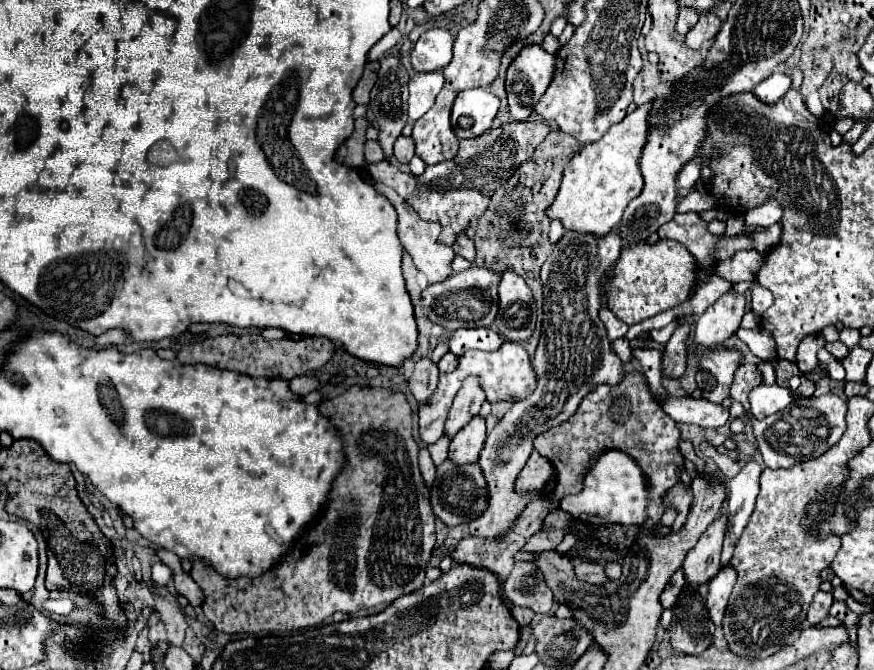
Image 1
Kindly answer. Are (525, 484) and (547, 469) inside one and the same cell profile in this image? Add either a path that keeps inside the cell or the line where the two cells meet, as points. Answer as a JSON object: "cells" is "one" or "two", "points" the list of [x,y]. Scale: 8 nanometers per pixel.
{"cells":"one","points":[[536,479]]}

